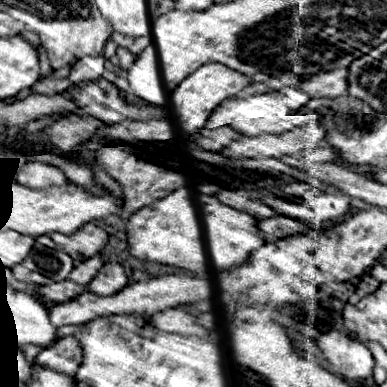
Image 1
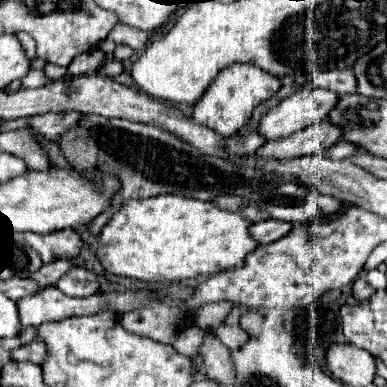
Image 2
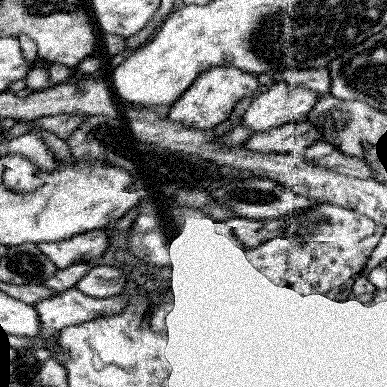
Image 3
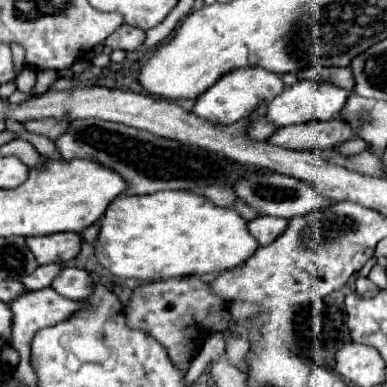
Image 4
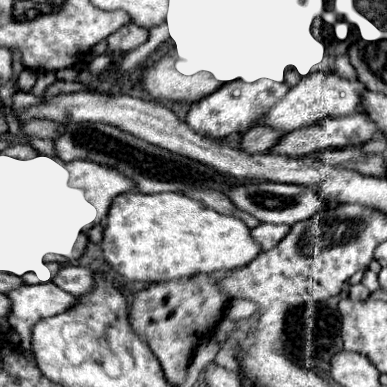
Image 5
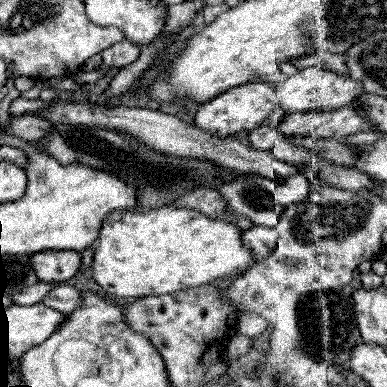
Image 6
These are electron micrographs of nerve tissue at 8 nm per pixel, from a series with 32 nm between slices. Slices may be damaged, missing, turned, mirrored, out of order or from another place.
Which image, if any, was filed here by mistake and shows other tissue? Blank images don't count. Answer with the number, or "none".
none

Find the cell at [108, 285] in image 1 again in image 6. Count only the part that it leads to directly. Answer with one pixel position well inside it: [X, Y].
[66, 299]

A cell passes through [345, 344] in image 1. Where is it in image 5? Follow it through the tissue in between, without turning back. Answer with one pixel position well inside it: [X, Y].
[356, 372]

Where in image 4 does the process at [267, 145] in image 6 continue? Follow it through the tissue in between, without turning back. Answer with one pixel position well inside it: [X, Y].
[260, 131]

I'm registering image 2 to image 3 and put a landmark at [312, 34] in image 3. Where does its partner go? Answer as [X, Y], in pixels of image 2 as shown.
[331, 36]

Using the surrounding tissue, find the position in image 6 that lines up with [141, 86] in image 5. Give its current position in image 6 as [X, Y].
[141, 97]

